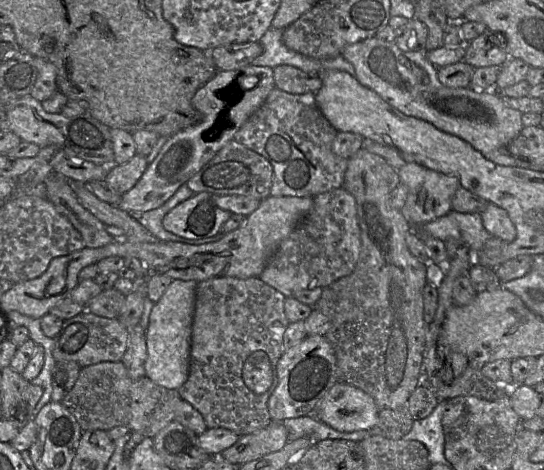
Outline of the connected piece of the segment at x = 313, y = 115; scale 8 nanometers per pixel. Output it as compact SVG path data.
M275 87L234 139L272 164L271 196L314 197L342 187L348 159L332 151L337 132L318 108L315 93L292 94Z

